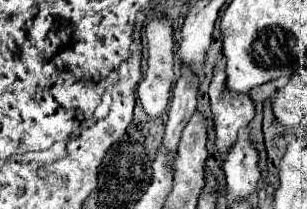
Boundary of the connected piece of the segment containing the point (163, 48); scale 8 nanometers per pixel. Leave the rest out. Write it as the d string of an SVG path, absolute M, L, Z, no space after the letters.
M154 17L152 21L148 21L144 33L146 33L146 41L148 41L148 69L144 73L144 79L136 87L136 95L138 95L138 101L142 103L144 113L148 117L152 117L152 119L158 119L166 111L166 107L168 107L172 81L174 81L174 73L172 73L174 35L172 35L170 21L166 21L164 17Z

